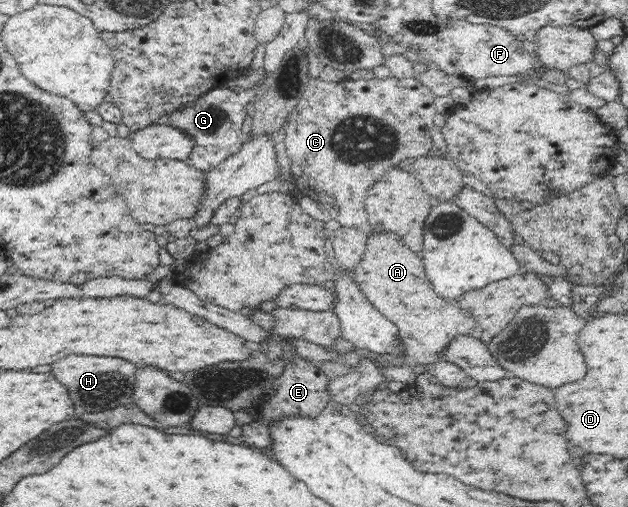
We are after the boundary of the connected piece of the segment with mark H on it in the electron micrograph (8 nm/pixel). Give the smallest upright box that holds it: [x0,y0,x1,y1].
[50,356,136,418]

